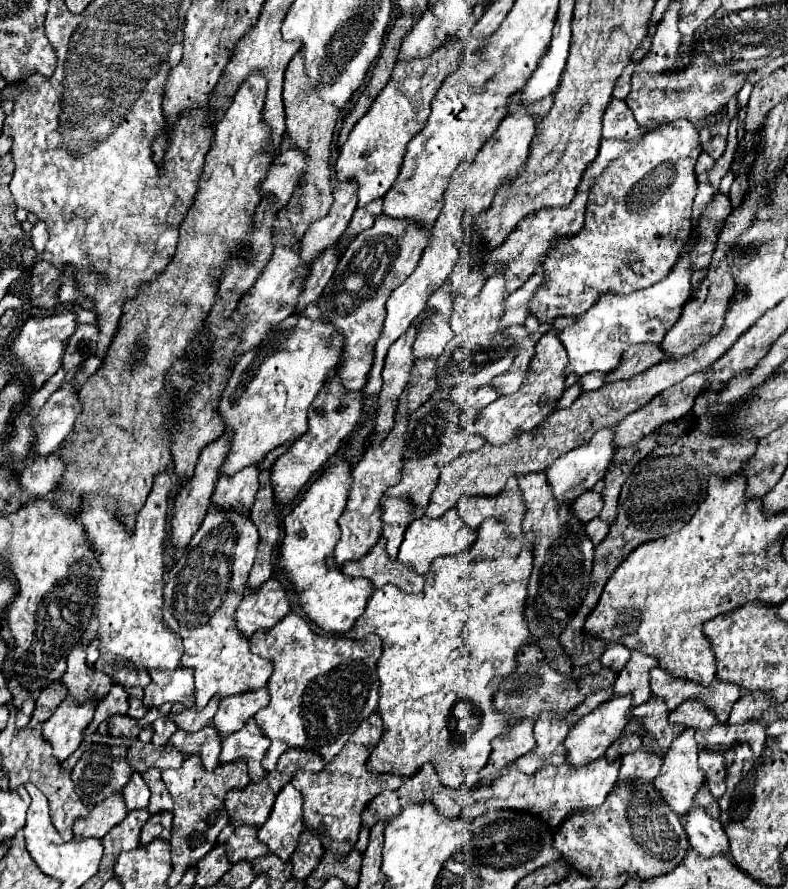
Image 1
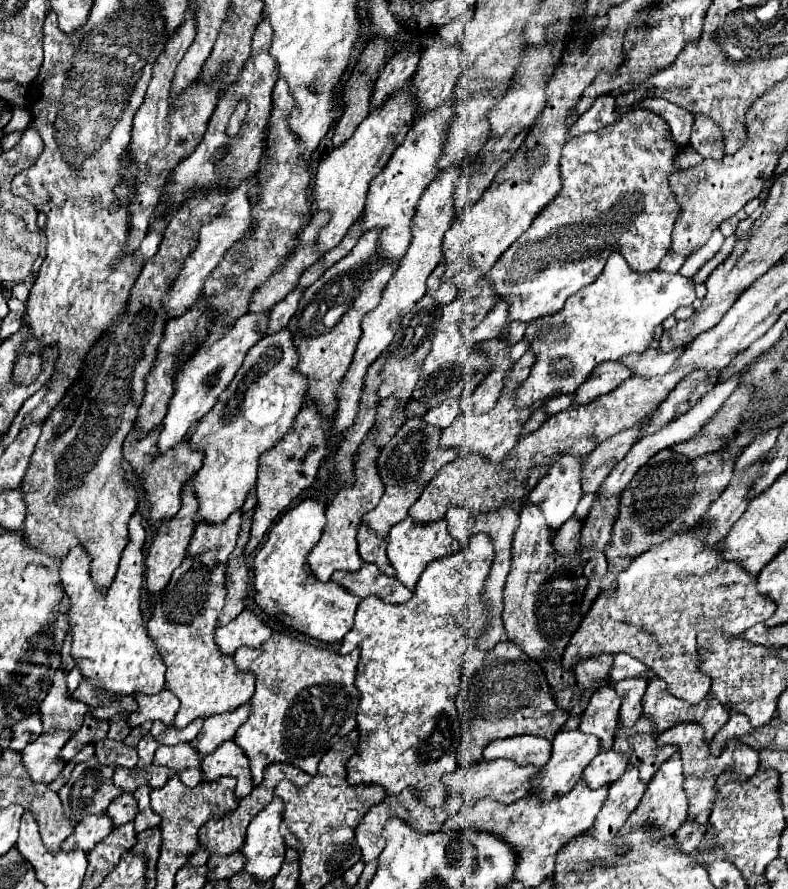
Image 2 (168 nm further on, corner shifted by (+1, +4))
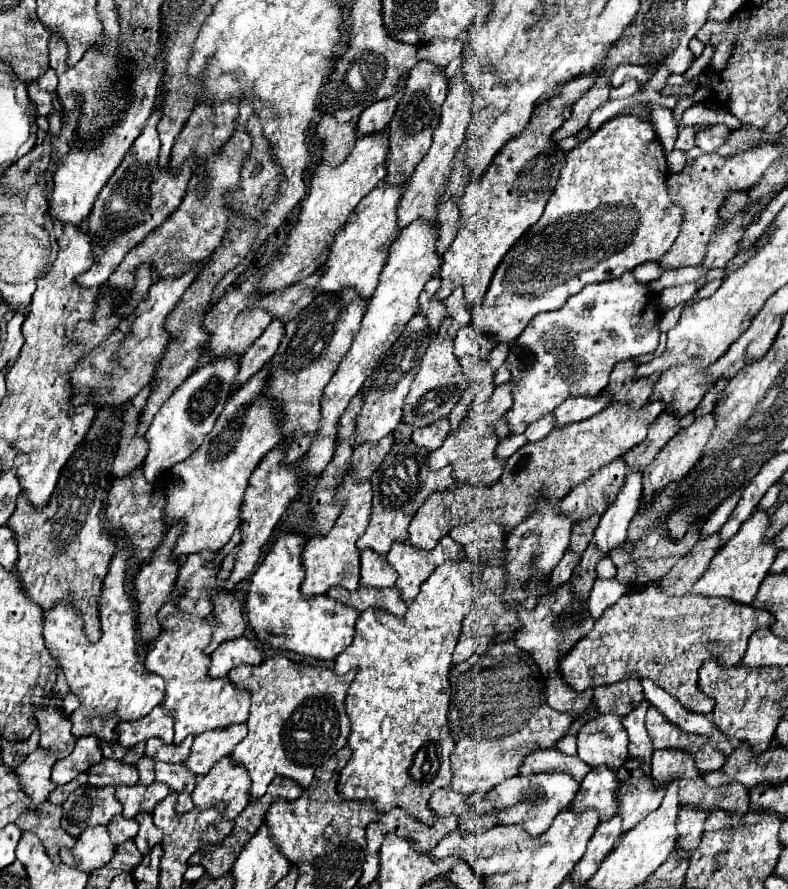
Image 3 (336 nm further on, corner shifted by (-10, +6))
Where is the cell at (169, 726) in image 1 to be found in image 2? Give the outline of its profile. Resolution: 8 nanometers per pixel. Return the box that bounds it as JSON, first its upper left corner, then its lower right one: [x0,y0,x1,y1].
[138,733,160,767]

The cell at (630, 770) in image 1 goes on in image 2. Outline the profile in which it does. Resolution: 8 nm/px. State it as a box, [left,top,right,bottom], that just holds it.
[594,765,648,841]

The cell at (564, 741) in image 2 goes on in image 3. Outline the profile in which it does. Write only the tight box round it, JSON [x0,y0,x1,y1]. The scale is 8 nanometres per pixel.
[477,775,579,837]

